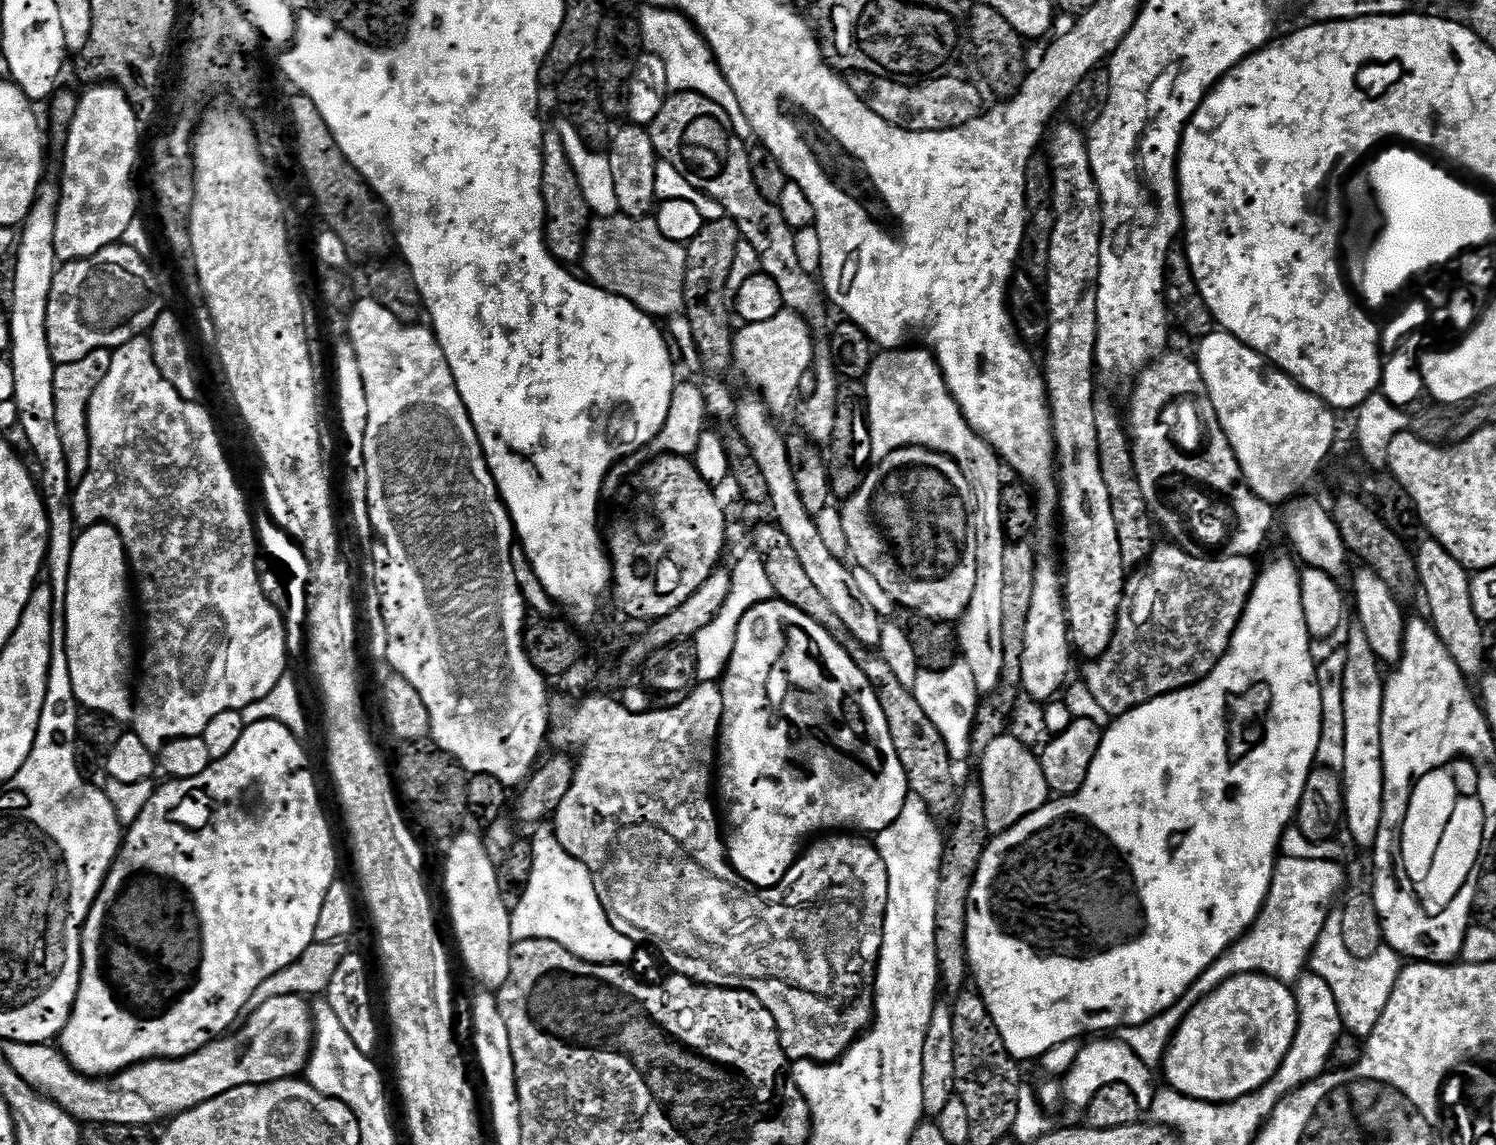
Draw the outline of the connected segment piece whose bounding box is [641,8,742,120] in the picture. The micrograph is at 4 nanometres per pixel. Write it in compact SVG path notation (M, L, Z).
M655 8L644 16L644 25L641 26L643 47L662 60L666 66L666 78L672 92L696 92L699 96L710 98L733 118L742 118L741 108L734 90L730 90L730 82L720 73L716 64L716 57L708 48L704 37L696 31L696 25L685 19L678 12L666 8Z

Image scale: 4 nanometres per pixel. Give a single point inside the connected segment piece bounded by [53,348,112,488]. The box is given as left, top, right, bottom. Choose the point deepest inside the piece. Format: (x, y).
(74, 383)

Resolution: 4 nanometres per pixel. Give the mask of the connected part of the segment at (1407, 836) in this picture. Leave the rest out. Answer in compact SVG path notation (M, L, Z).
M1447 767L1432 770L1430 774L1424 775L1411 792L1406 821L1403 822L1400 831L1398 849L1401 852L1404 868L1414 874L1417 883L1422 884L1426 880L1429 866L1431 866L1432 853L1442 840L1445 825L1452 822L1455 804L1459 797L1454 775Z

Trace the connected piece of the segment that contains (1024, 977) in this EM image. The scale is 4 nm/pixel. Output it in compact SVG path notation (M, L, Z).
M1272 560L1268 565L1259 569L1256 577L1256 585L1248 599L1246 610L1238 622L1238 626L1232 635L1230 646L1226 654L1210 670L1206 678L1202 678L1196 684L1191 684L1189 688L1183 688L1177 692L1171 692L1165 696L1154 698L1126 714L1115 717L1111 721L1109 728L1103 729L1100 749L1097 750L1093 764L1086 774L1085 781L1076 793L1071 796L1060 796L1059 798L1049 799L1048 803L1042 805L1038 810L1034 810L1028 817L1022 818L1016 825L1010 826L1005 832L993 835L984 848L982 858L976 867L976 876L972 879L972 885L968 890L968 909L966 910L966 936L964 945L968 951L968 966L971 979L976 979L974 985L975 991L979 993L984 1000L985 1008L989 1012L989 1018L993 1020L993 1026L1001 1038L1001 1042L1006 1044L1006 1053L1016 1062L1021 1060L1032 1060L1043 1058L1046 1050L1058 1046L1062 1042L1071 1040L1079 1041L1080 1036L1091 1037L1093 1034L1108 1034L1111 1028L1136 1028L1146 1026L1156 1016L1160 1016L1166 1010L1170 1010L1175 1004L1184 997L1186 990L1198 979L1202 973L1215 962L1222 953L1224 953L1237 940L1241 940L1249 930L1252 929L1252 923L1258 918L1258 914L1264 909L1264 903L1270 890L1272 875L1276 869L1278 853L1281 851L1280 839L1284 836L1284 827L1290 825L1296 819L1296 811L1300 805L1302 794L1306 790L1306 778L1314 770L1316 764L1316 755L1318 754L1318 738L1322 738L1322 694L1316 684L1316 666L1317 657L1312 657L1312 647L1314 641L1312 635L1308 633L1306 626L1306 614L1302 610L1302 590L1300 589L1301 569L1295 568L1288 560Z

